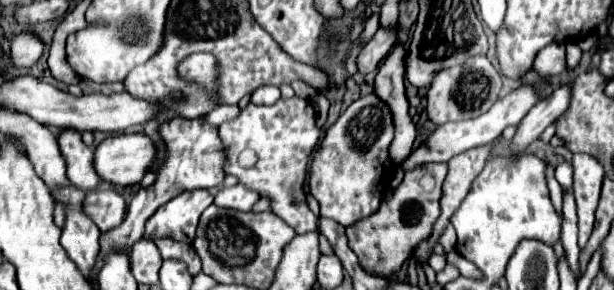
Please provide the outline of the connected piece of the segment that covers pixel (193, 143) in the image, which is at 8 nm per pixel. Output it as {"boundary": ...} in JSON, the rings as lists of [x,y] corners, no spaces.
{"boundary":[[[206,116],[200,118],[172,118],[170,122],[162,124],[158,128],[162,142],[166,146],[166,158],[162,162],[158,162],[154,166],[156,170],[156,180],[152,186],[148,188],[140,188],[130,206],[128,206],[128,214],[124,218],[124,222],[102,234],[102,252],[98,256],[98,270],[102,268],[102,256],[110,250],[126,250],[128,246],[136,244],[142,238],[142,226],[146,224],[146,218],[150,218],[150,214],[154,214],[154,210],[158,210],[158,206],[166,204],[168,200],[176,198],[178,194],[186,192],[186,190],[216,190],[222,186],[226,172],[224,172],[224,160],[226,160],[226,152],[222,146],[222,140],[218,136],[218,128],[212,126]]]}

